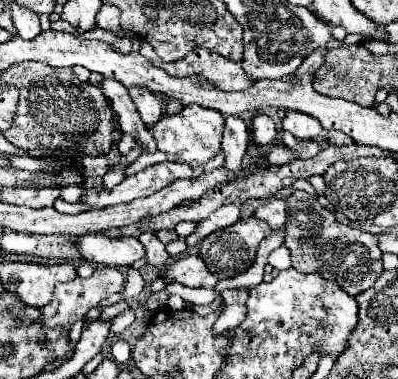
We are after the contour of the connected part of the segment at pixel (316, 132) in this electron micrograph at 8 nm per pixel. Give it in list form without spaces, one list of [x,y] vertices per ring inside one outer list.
[[[286,111],[286,119],[282,121],[282,127],[298,139],[318,139],[324,133],[322,125],[318,125],[314,117],[306,117],[304,113],[294,113],[294,111]]]

